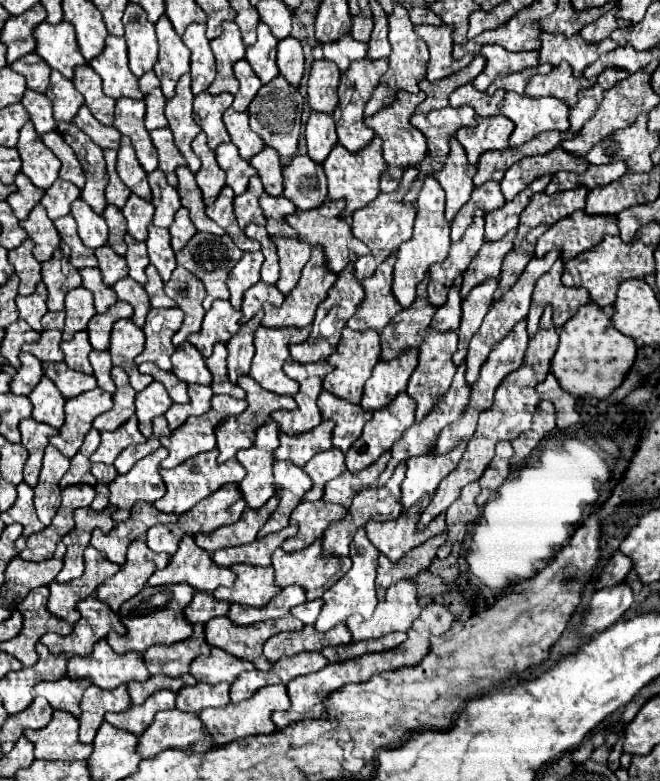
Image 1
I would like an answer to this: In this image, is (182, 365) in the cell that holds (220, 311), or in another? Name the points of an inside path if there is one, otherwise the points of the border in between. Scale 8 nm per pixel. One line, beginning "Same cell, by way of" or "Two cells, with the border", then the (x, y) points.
Two cells, with the border (188, 341), (193, 346), (195, 346), (195, 348), (197, 348), (197, 350), (199, 350), (199, 352), (201, 352), (201, 354), (206, 359)

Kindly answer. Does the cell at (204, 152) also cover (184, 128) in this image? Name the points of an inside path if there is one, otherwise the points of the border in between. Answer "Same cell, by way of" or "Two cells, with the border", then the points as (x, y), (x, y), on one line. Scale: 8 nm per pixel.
Two cells, with the border (194, 173), (199, 171), (202, 162), (193, 152), (192, 143), (199, 135), (199, 132), (202, 131)

